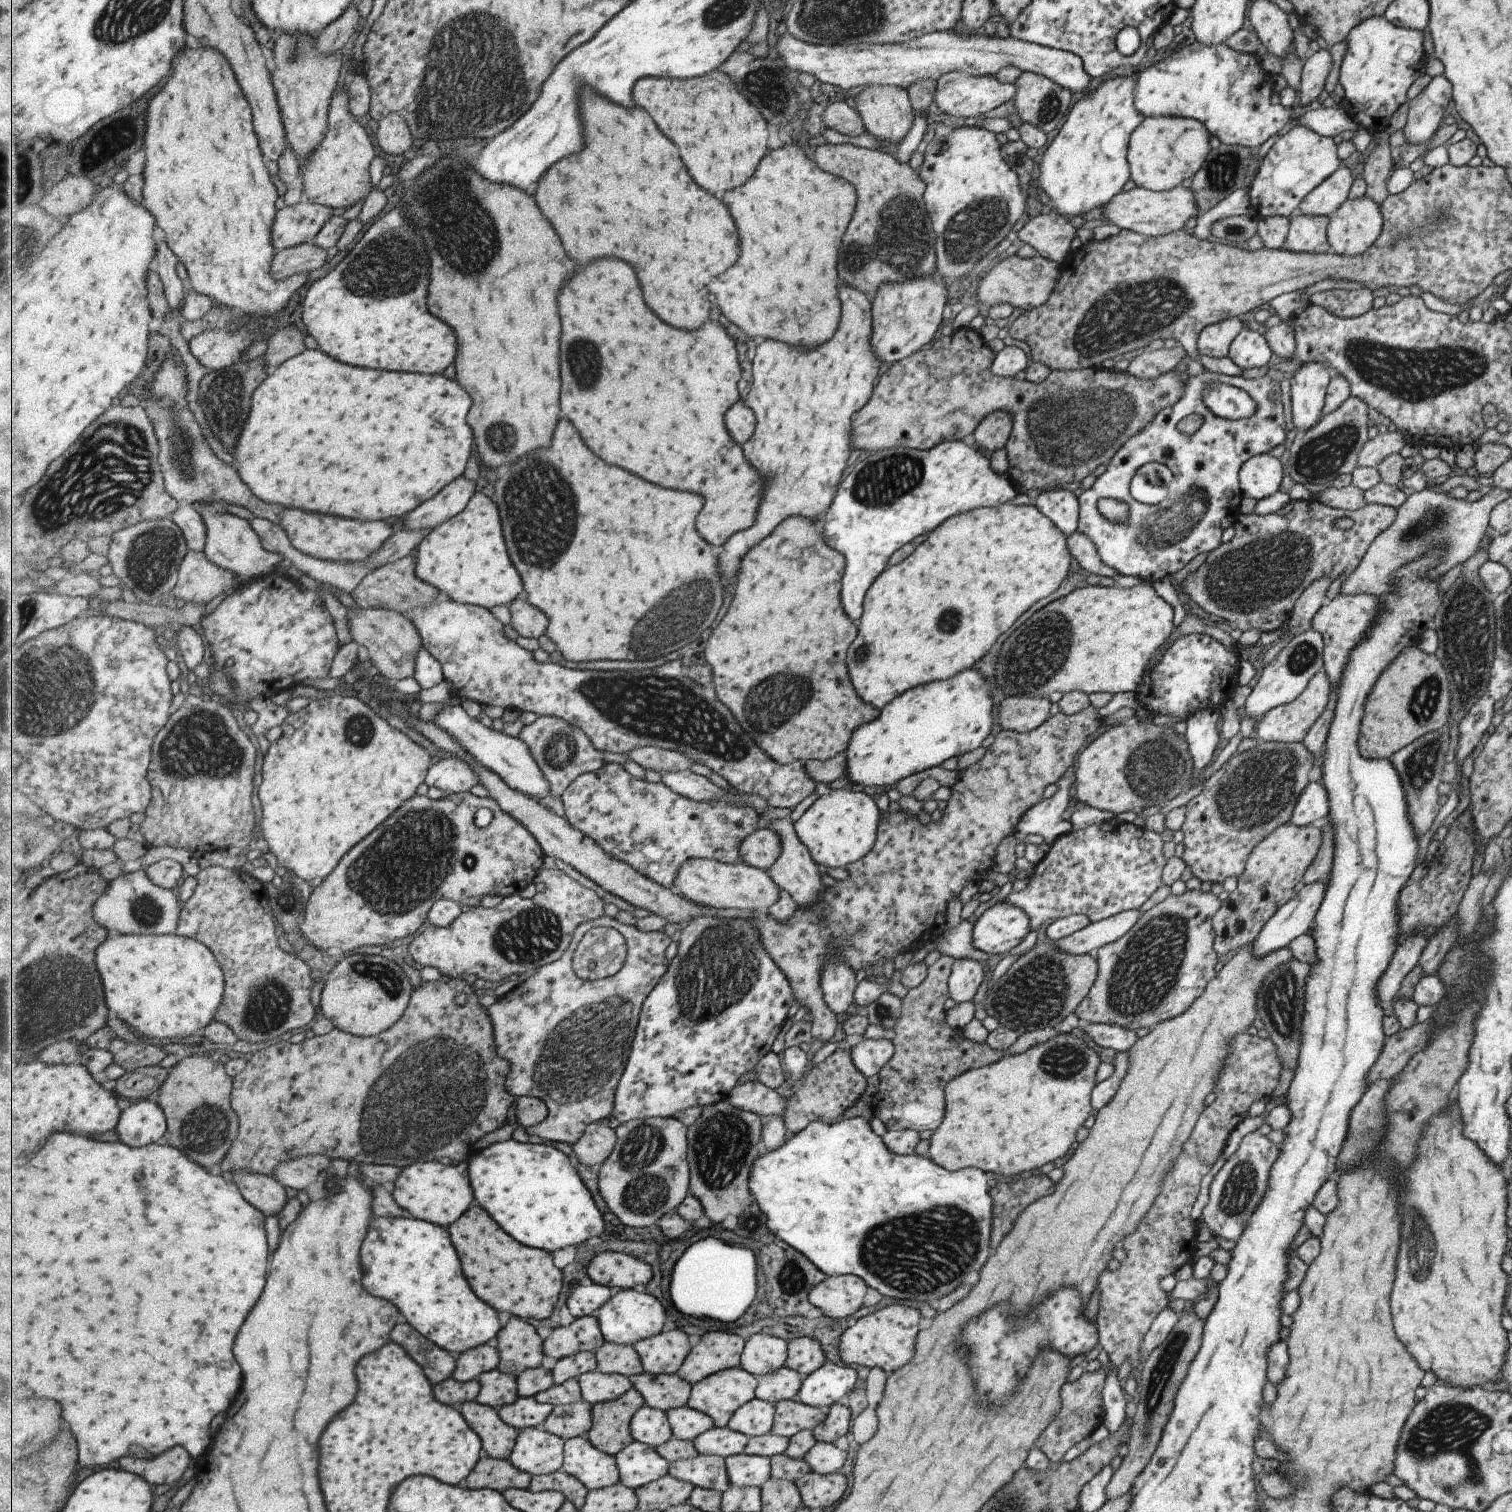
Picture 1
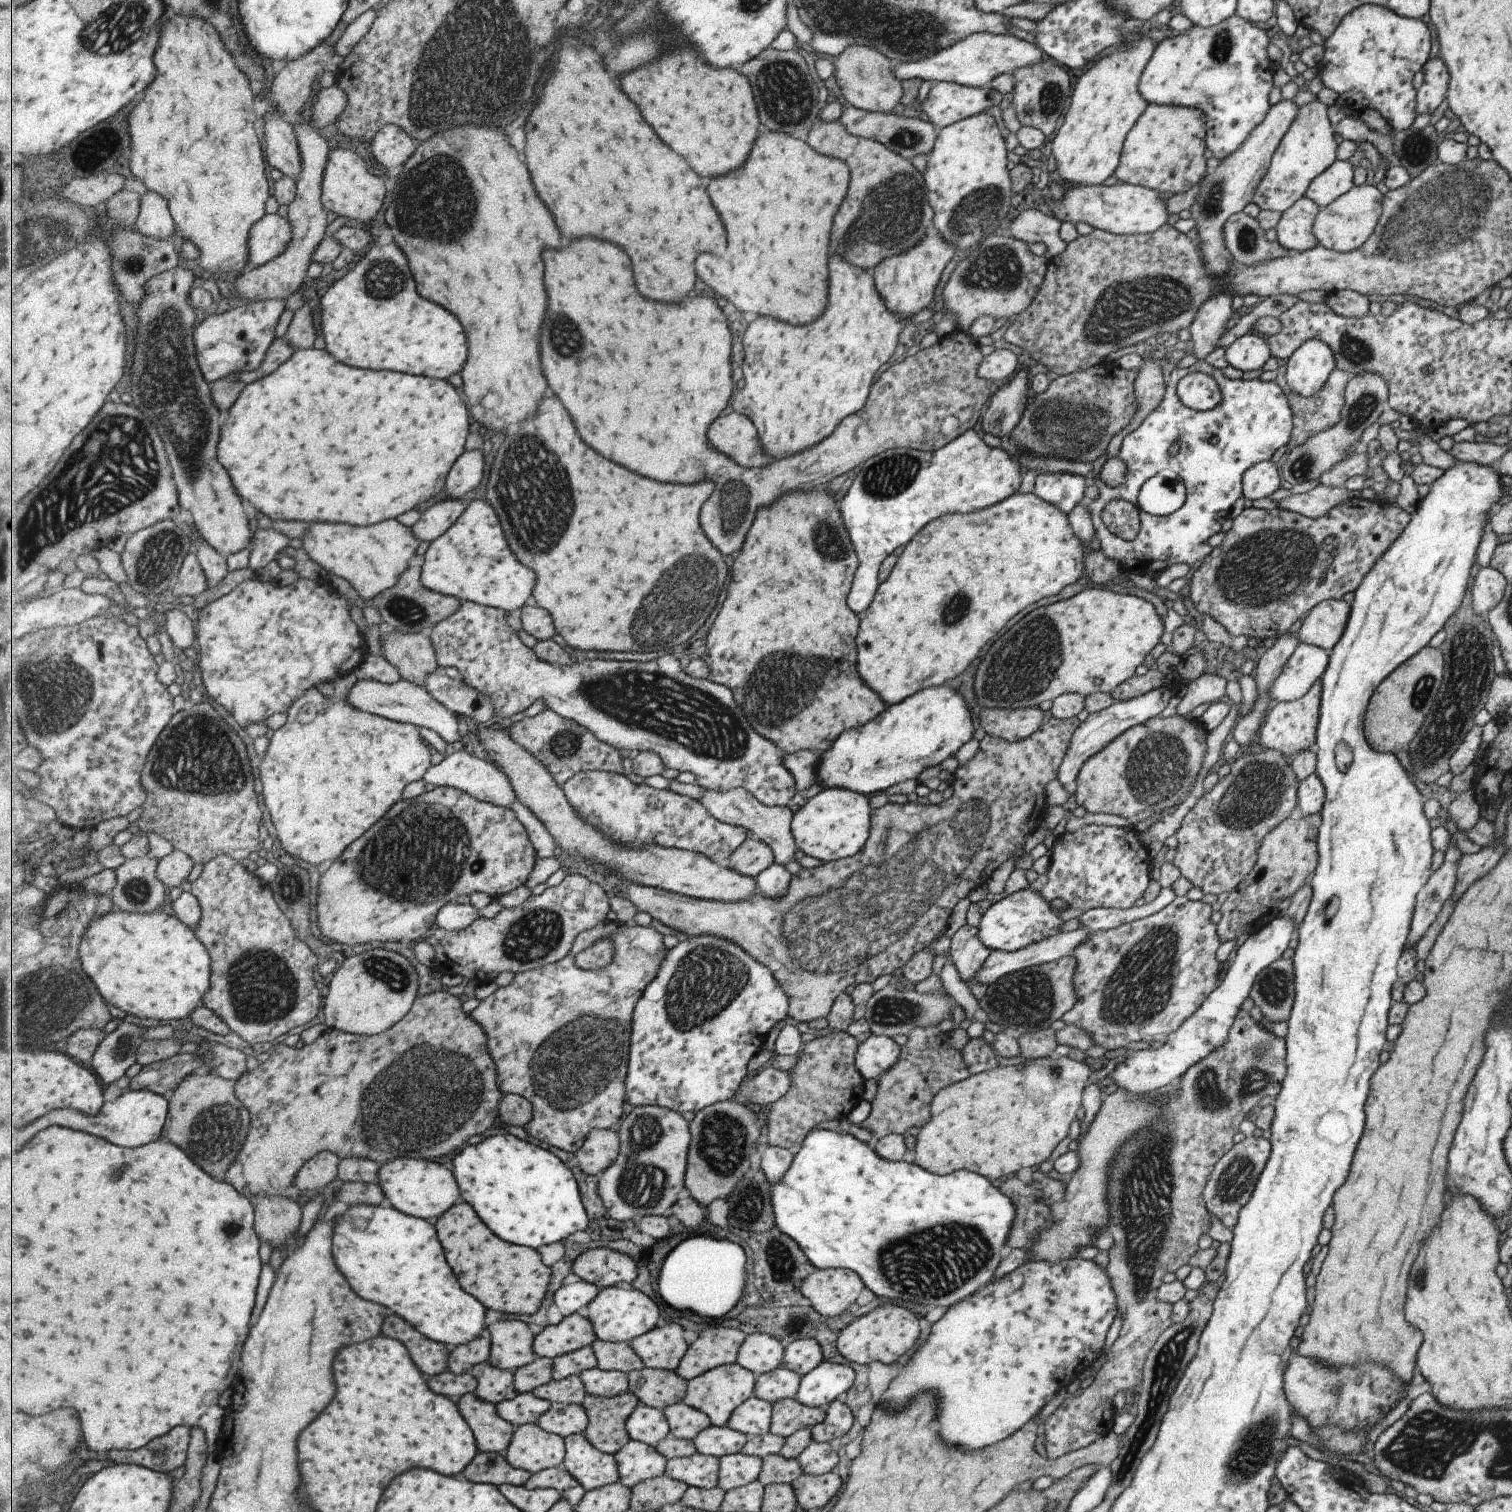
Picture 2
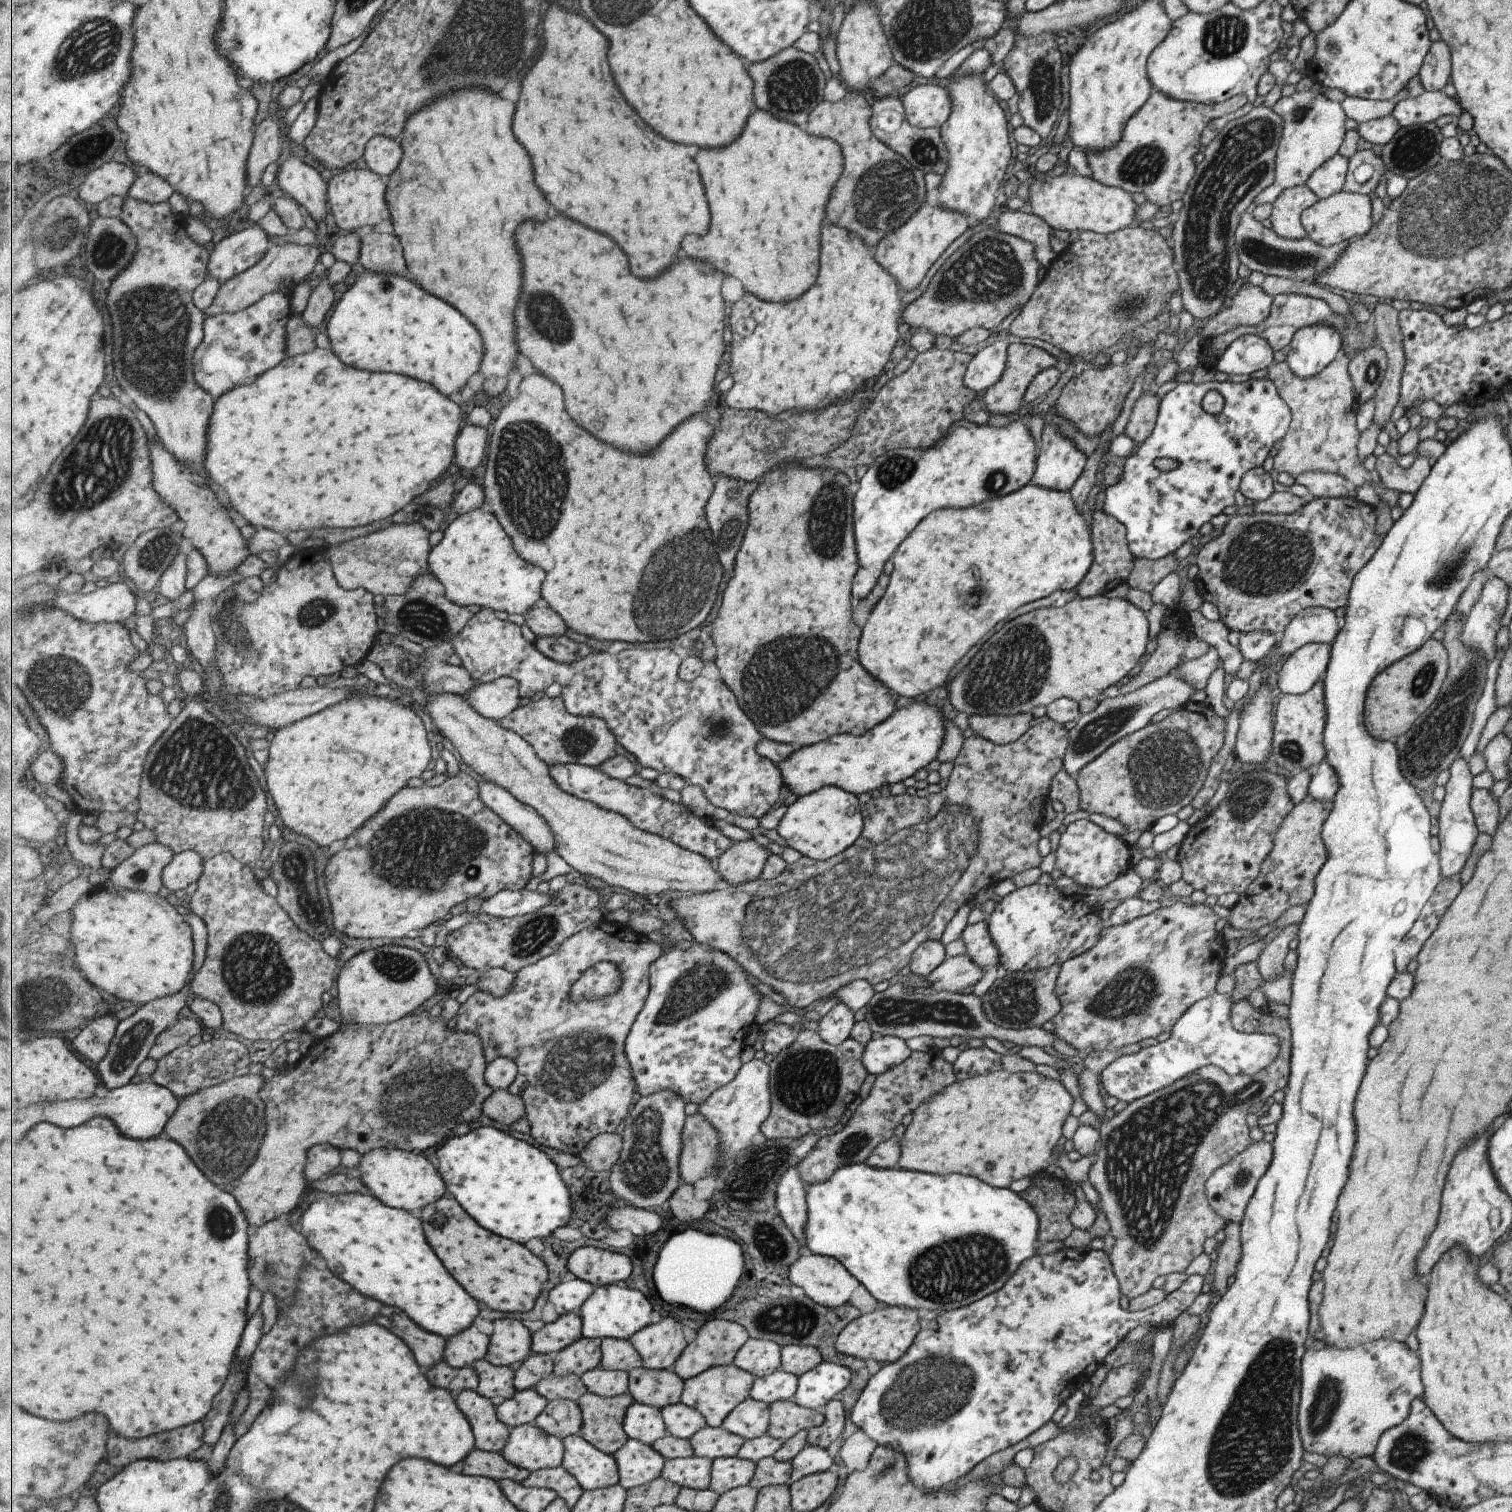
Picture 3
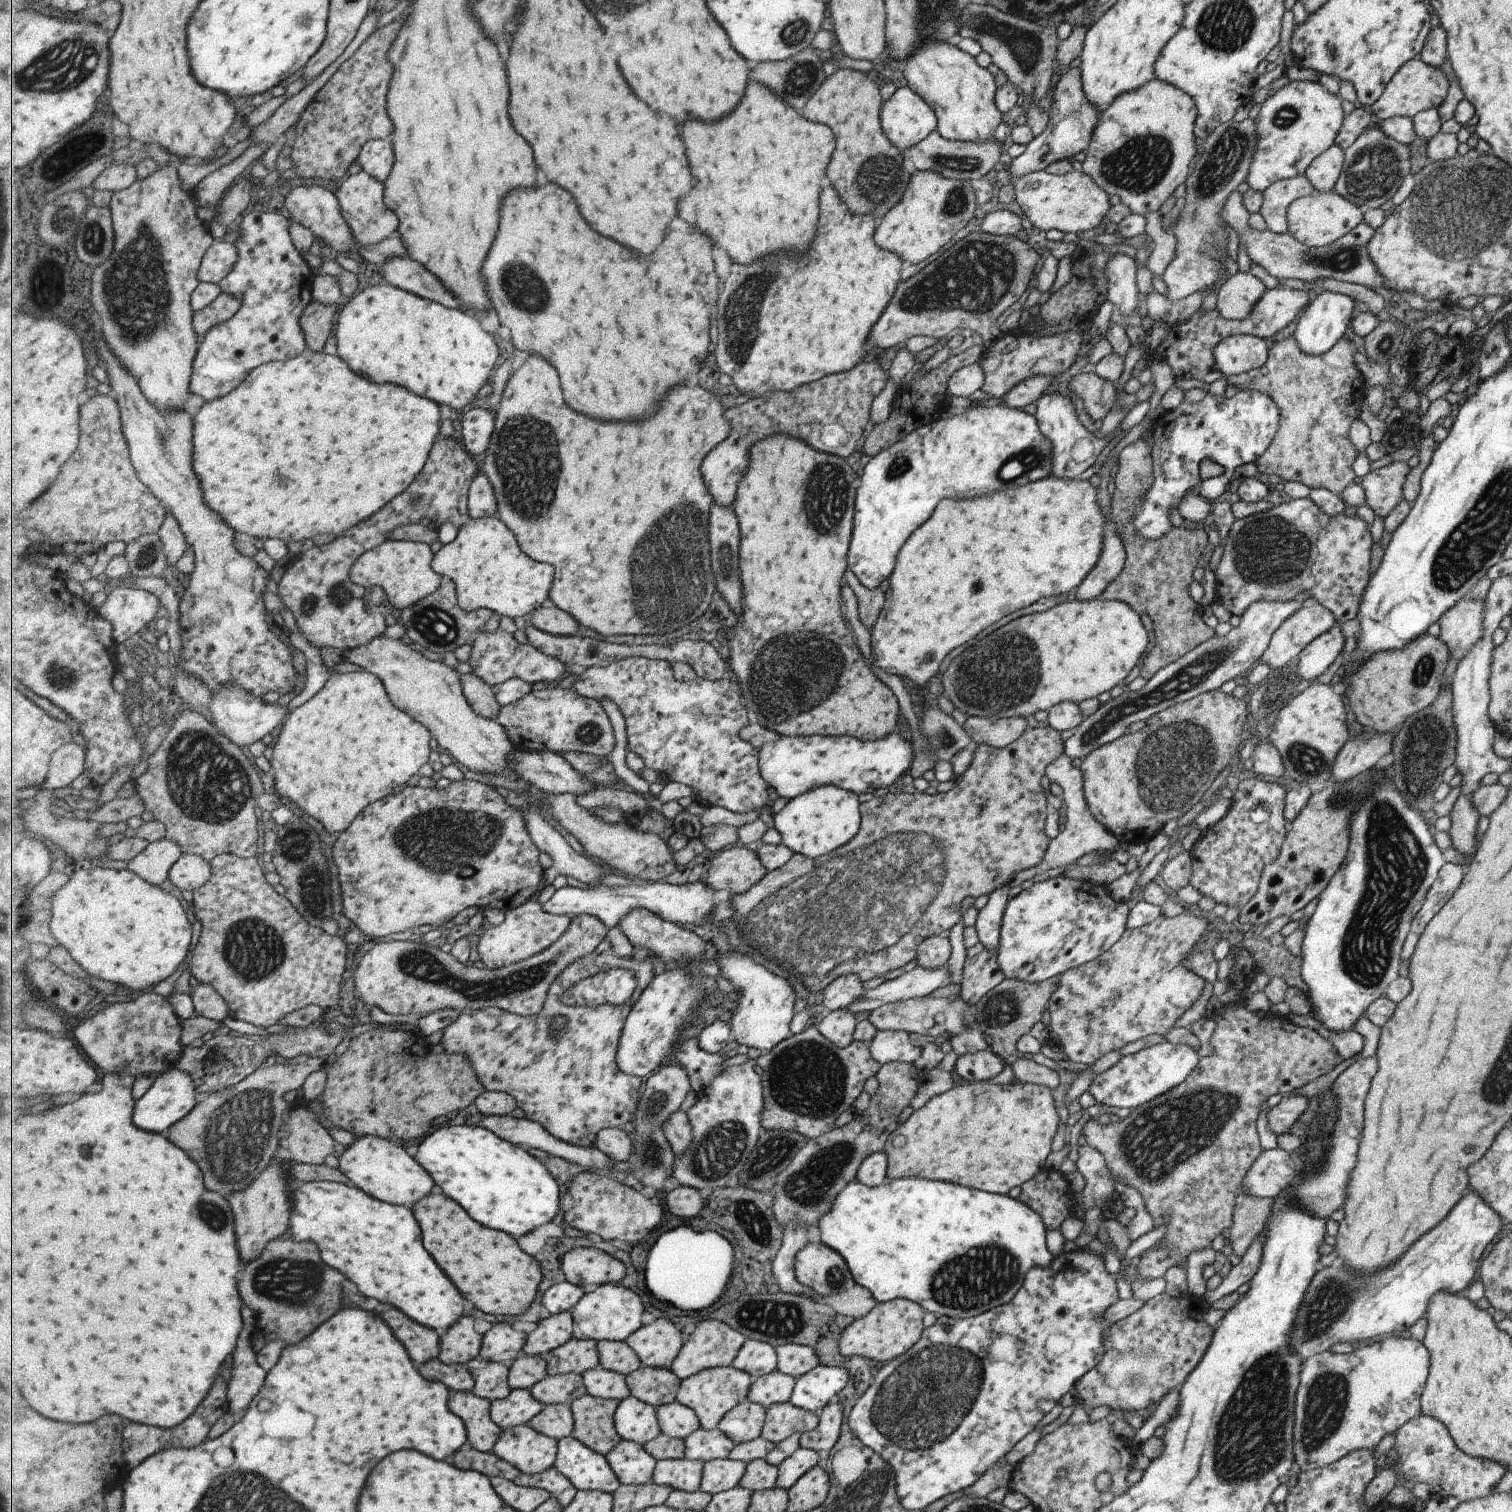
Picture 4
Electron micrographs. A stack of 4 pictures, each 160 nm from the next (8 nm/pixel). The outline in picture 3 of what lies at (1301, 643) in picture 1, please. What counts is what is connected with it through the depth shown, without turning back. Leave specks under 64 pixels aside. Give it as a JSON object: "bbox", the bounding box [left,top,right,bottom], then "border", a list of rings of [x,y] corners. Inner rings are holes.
{"bbox":[1277,643,1330,695],"border":[[[1309,643],[1280,661],[1277,669],[1278,692],[1299,695],[1323,677],[1329,662],[1330,645]]]}

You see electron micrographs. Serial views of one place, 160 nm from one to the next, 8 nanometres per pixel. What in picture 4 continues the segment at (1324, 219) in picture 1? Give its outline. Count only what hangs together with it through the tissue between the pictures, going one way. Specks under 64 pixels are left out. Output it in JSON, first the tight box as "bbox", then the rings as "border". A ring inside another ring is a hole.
{"bbox":[1259,175,1313,233],"border":[[[1303,175],[1272,182],[1262,193],[1259,214],[1266,222],[1267,230],[1274,233],[1285,233],[1287,228],[1286,210],[1289,203],[1299,197],[1313,192],[1313,185]]]}

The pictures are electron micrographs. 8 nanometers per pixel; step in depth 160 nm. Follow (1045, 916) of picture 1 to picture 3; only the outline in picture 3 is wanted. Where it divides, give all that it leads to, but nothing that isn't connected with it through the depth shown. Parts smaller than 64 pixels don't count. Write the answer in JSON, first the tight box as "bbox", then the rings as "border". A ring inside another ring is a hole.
{"bbox":[1055,820,1129,888],"border":[[[1075,820],[1069,823],[1065,831],[1060,834],[1055,850],[1055,868],[1059,868],[1063,876],[1067,876],[1081,885],[1089,888],[1101,888],[1120,874],[1125,873],[1129,849],[1129,846],[1115,835],[1103,831],[1091,821]]]}

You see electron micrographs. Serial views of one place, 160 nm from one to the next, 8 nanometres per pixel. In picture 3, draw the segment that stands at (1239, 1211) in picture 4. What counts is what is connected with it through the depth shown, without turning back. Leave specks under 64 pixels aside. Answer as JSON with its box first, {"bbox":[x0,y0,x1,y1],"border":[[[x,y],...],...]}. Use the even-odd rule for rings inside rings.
{"bbox":[1210,1221,1242,1302],"border":[[[1229,1221],[1223,1228],[1225,1239],[1220,1242],[1210,1291],[1214,1302],[1223,1294],[1223,1290],[1227,1287],[1225,1280],[1236,1271],[1237,1261],[1240,1259],[1242,1253],[1240,1228],[1238,1226],[1239,1224]]]}

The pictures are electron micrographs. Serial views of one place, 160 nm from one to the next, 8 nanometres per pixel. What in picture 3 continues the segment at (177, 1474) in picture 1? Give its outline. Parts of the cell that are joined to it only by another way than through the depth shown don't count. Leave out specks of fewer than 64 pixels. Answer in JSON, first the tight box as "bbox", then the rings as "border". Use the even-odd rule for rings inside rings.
{"bbox":[109,1421,206,1470],"border":[[[197,1421],[181,1428],[157,1434],[157,1436],[149,1436],[149,1438],[125,1438],[125,1436],[117,1436],[113,1434],[109,1438],[109,1463],[115,1468],[123,1470],[130,1464],[141,1459],[180,1459],[191,1456],[195,1450],[199,1450],[203,1446],[206,1437],[206,1428],[203,1421]]]}

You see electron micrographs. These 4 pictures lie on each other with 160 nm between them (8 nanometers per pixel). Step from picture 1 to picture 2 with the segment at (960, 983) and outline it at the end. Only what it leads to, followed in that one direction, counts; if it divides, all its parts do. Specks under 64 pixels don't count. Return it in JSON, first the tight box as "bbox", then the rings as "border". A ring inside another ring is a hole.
{"bbox":[950,924,991,984],"border":[[[965,924],[950,938],[950,961],[965,984],[991,954],[991,950],[981,944],[977,931],[976,926]]]}

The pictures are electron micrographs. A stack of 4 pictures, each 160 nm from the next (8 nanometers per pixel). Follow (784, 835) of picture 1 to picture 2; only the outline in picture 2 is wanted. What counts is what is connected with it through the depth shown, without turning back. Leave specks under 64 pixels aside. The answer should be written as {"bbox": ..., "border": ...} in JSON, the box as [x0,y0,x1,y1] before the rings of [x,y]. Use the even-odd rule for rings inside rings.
{"bbox":[701,787,795,864],"border":[[[737,787],[733,790],[720,793],[717,791],[703,790],[704,795],[701,802],[713,816],[720,821],[738,827],[745,827],[747,830],[757,835],[758,839],[765,841],[771,846],[772,855],[775,857],[777,864],[782,864],[793,860],[795,854],[795,843],[790,831],[790,820],[792,811],[787,807],[770,807],[763,804],[754,794],[743,787]]]}

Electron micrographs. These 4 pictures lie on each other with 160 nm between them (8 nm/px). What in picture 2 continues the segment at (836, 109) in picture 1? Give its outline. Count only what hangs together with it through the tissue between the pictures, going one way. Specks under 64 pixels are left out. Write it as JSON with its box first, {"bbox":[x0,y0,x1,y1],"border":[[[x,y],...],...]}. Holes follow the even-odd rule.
{"bbox":[839,105,937,162],"border":[[[844,105],[839,120],[853,136],[876,140],[909,162],[915,156],[927,158],[937,134],[937,130],[931,123],[917,118],[908,118],[900,112],[874,113]]]}

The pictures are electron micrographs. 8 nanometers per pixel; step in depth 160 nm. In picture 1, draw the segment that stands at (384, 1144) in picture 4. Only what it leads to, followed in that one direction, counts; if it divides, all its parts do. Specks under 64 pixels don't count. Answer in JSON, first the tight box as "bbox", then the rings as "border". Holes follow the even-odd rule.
{"bbox":[391,1158,476,1228],"border":[[[470,1158],[461,1164],[425,1161],[405,1167],[391,1187],[393,1198],[416,1219],[449,1228],[469,1207],[476,1204],[471,1173],[468,1172]]]}

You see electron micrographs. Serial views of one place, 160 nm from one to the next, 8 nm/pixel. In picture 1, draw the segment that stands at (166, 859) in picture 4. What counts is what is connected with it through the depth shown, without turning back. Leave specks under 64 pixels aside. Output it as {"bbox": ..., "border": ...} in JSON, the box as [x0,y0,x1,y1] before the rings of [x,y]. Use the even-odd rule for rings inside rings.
{"bbox":[93,868,183,935],"border":[[[145,868],[119,875],[110,881],[108,890],[95,903],[93,912],[99,924],[110,932],[126,935],[166,935],[177,932],[183,908],[180,897],[171,890],[156,885]]]}

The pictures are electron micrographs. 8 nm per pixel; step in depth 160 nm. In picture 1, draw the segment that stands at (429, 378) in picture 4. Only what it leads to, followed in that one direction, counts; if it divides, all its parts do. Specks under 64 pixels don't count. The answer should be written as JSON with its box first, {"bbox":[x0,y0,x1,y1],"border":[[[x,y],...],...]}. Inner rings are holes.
{"bbox":[302,208,459,374],"border":[[[401,208],[391,210],[366,230],[353,250],[329,274],[309,288],[302,303],[305,327],[317,338],[323,352],[329,352],[335,360],[379,370],[443,374],[453,364],[459,344],[453,328],[429,310],[429,266],[427,250],[415,228],[407,224]]]}

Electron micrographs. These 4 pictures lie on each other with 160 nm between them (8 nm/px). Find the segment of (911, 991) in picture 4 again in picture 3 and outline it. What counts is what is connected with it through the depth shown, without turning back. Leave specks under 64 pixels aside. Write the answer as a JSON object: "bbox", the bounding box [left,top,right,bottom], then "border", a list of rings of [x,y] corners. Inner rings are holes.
{"bbox":[924,955,981,993],"border":[[[966,955],[947,957],[924,978],[927,989],[935,992],[959,993],[973,986],[981,976],[981,969]]]}

